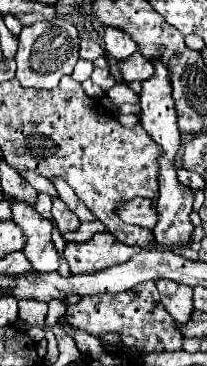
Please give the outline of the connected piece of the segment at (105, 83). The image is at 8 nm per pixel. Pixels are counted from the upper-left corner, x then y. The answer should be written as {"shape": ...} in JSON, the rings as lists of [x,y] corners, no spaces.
{"shape":[[[94,69],[90,79],[92,79],[96,85],[100,85],[104,91],[108,91],[108,89],[112,89],[112,87],[116,85],[116,81],[112,81],[112,77],[110,77],[110,73],[108,73],[106,69]]]}

